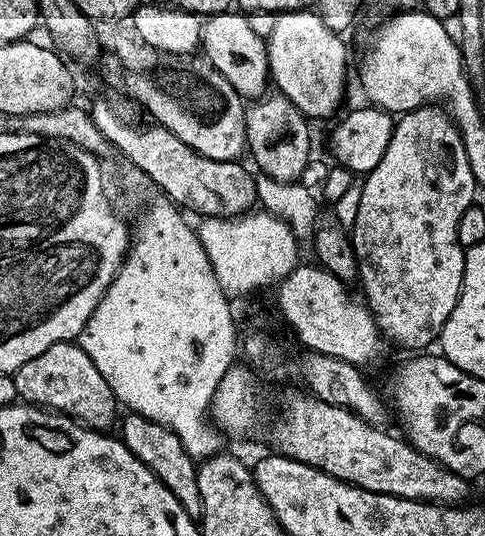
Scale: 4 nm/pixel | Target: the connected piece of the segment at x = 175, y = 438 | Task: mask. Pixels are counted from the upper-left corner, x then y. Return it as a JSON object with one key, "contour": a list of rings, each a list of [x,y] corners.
{"contour":[[[129,412],[126,417],[125,421],[120,421],[119,438],[127,450],[131,450],[131,454],[135,454],[135,458],[139,458],[139,462],[143,462],[143,466],[147,466],[147,470],[151,470],[151,474],[155,474],[155,478],[175,494],[175,498],[179,498],[179,506],[183,506],[189,516],[200,517],[198,461],[187,454],[183,442],[179,442],[179,434],[175,434],[175,430],[167,430],[167,426],[159,426],[159,422],[151,422],[151,418],[143,418],[138,412]]]}

